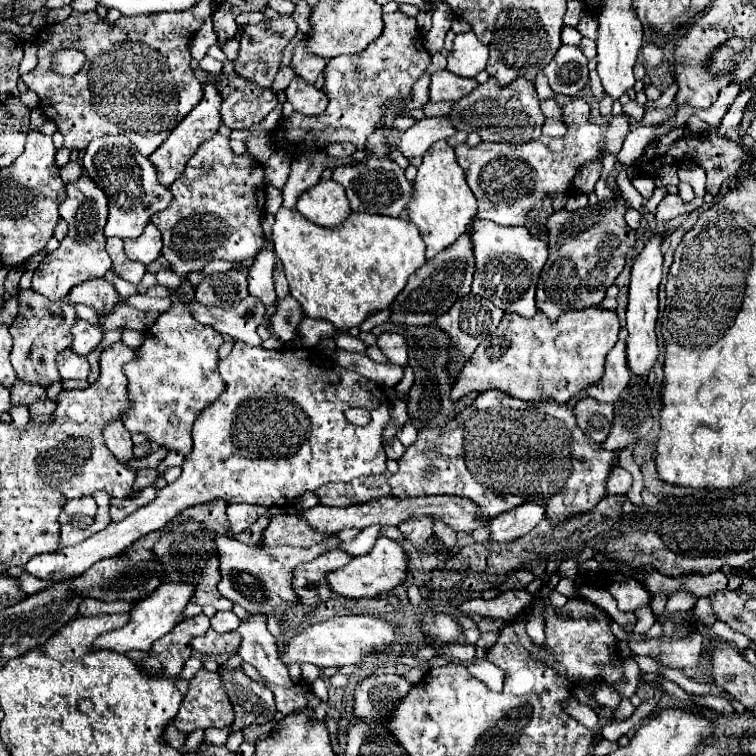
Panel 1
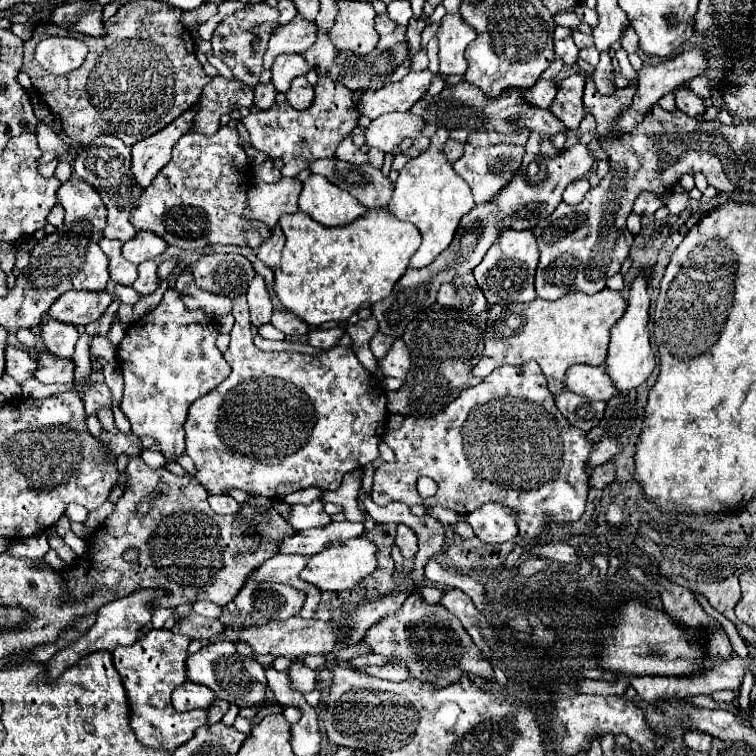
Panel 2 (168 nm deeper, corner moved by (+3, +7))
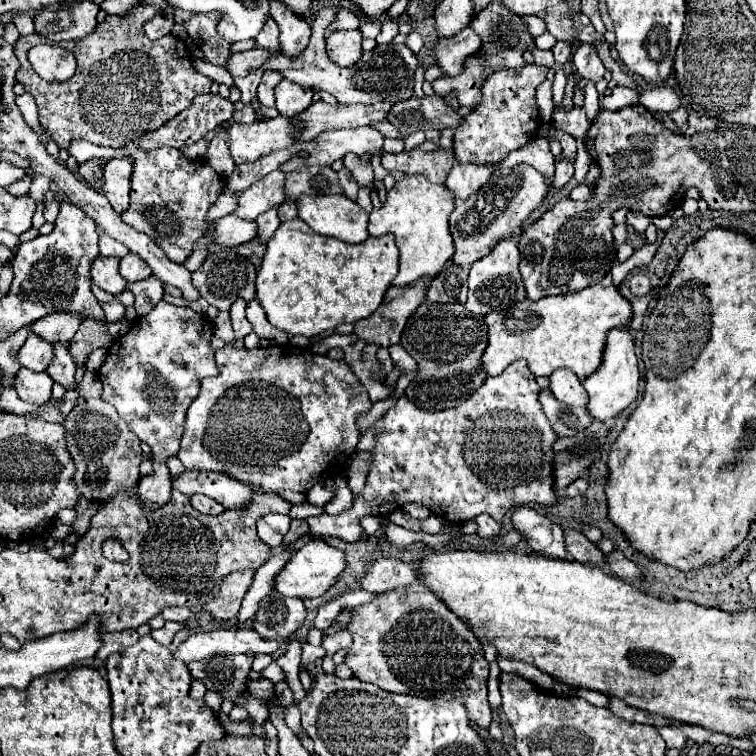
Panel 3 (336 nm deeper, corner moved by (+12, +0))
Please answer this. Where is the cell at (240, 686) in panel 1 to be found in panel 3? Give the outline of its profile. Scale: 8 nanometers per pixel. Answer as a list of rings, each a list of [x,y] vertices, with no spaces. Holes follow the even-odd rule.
[[[208,656],[204,660],[198,660],[198,662],[190,662],[188,664],[188,670],[192,674],[194,680],[202,682],[208,690],[220,694],[224,700],[232,700],[236,706],[244,706],[250,716],[254,718],[253,733],[262,737],[264,733],[263,724],[268,720],[268,708],[262,700],[254,698],[250,692],[248,692],[248,672],[252,668],[252,658],[254,656]]]

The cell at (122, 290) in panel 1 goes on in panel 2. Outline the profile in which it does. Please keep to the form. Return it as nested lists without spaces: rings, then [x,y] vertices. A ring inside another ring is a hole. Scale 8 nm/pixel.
[[[115,285],[115,295],[119,301],[135,305],[139,301],[139,293],[133,287],[123,287],[123,285]]]

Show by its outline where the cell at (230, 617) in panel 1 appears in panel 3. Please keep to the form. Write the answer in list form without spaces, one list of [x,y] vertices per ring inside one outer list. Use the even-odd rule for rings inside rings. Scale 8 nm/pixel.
[[[174,606],[174,608],[166,608],[162,612],[162,618],[164,620],[174,620],[174,622],[186,622],[194,616],[194,612],[190,608],[180,608],[180,606]]]

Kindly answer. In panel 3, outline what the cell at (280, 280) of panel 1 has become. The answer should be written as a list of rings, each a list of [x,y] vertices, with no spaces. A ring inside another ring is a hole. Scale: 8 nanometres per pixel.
[[[274,206],[274,208],[266,210],[256,220],[258,220],[258,240],[262,244],[266,244],[274,236],[274,232],[276,232],[276,228],[280,224],[280,220],[278,220],[278,208]]]

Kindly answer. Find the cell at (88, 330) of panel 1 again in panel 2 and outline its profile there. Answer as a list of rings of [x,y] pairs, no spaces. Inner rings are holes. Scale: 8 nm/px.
[[[49,319],[49,321],[45,321],[41,325],[41,337],[43,337],[45,347],[53,355],[71,359],[73,357],[75,343],[79,339],[79,333],[77,333],[77,327],[73,327],[73,325],[67,325],[67,323]]]

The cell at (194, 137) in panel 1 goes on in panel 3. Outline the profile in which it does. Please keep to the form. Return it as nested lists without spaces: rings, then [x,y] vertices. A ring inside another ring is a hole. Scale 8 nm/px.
[[[130,156],[112,158],[104,166],[104,180],[102,180],[102,194],[108,198],[116,212],[124,212],[128,208],[130,196],[130,180],[132,180],[132,160]]]

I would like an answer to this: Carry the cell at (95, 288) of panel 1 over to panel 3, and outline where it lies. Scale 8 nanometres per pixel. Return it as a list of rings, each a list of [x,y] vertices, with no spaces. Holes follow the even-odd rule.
[[[54,312],[54,314],[48,314],[40,320],[36,320],[30,326],[30,330],[52,344],[58,344],[58,342],[64,344],[64,342],[72,340],[80,322],[82,322],[82,318],[74,312]]]

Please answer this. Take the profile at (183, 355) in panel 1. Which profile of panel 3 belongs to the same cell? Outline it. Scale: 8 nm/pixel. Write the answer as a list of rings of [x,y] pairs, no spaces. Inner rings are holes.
[[[160,300],[152,312],[148,312],[146,316],[140,316],[124,336],[112,342],[108,360],[98,370],[98,378],[102,382],[102,400],[112,404],[116,412],[120,414],[120,418],[128,424],[128,428],[152,448],[154,472],[150,476],[142,476],[138,484],[138,492],[146,508],[162,506],[170,498],[172,476],[168,472],[166,460],[170,456],[176,456],[180,448],[184,416],[186,416],[188,406],[200,392],[200,382],[204,378],[218,374],[218,368],[214,362],[214,350],[210,348],[210,340],[212,340],[212,322],[208,318],[204,318],[202,314],[194,312],[188,306],[174,306],[174,304],[168,304],[166,300]]]

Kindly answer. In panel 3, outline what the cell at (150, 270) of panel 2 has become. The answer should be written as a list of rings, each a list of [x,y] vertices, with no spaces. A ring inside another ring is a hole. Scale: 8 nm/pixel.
[[[148,276],[144,280],[138,280],[138,282],[132,282],[128,284],[128,290],[134,294],[136,302],[134,302],[134,308],[138,310],[140,316],[148,314],[160,300],[162,300],[162,286],[164,282],[158,280],[156,276]]]

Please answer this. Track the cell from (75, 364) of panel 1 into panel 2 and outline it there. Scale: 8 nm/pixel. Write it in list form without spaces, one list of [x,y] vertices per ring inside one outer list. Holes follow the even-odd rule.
[[[39,355],[33,377],[39,379],[41,383],[71,383],[73,367],[75,363],[71,359],[61,359],[55,355]]]

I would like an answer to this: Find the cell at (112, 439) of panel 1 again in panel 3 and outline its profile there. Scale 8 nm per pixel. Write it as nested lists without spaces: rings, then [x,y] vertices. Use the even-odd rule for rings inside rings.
[[[56,344],[54,360],[46,370],[54,382],[58,382],[64,390],[76,390],[76,364],[68,352],[66,344]]]

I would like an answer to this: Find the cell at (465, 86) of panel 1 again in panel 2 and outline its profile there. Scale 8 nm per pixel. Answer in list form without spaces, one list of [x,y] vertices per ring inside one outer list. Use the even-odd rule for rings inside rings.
[[[409,71],[401,81],[387,83],[377,91],[363,91],[361,99],[355,103],[357,113],[375,119],[391,111],[409,111],[411,105],[427,93],[427,87],[435,75],[431,71]]]

